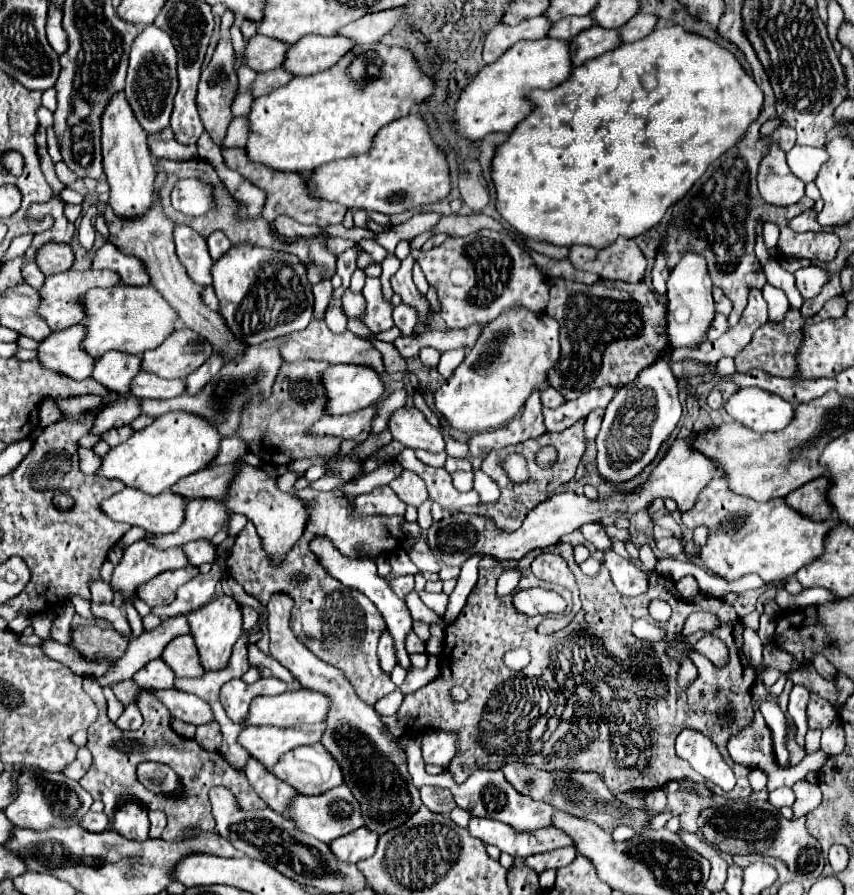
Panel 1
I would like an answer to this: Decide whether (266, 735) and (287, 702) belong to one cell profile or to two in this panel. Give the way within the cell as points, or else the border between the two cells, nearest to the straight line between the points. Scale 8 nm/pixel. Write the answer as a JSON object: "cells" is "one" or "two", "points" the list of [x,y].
{"cells":"two","points":[[246,726],[269,725],[288,728],[299,727],[305,724],[311,725],[326,722]]}

